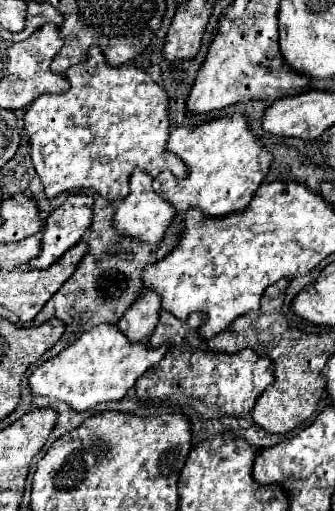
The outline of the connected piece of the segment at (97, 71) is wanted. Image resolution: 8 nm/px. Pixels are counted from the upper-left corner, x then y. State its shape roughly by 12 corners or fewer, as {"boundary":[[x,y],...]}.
{"boundary":[[96,45],[24,115],[46,197],[116,201],[166,151],[170,97]]}

